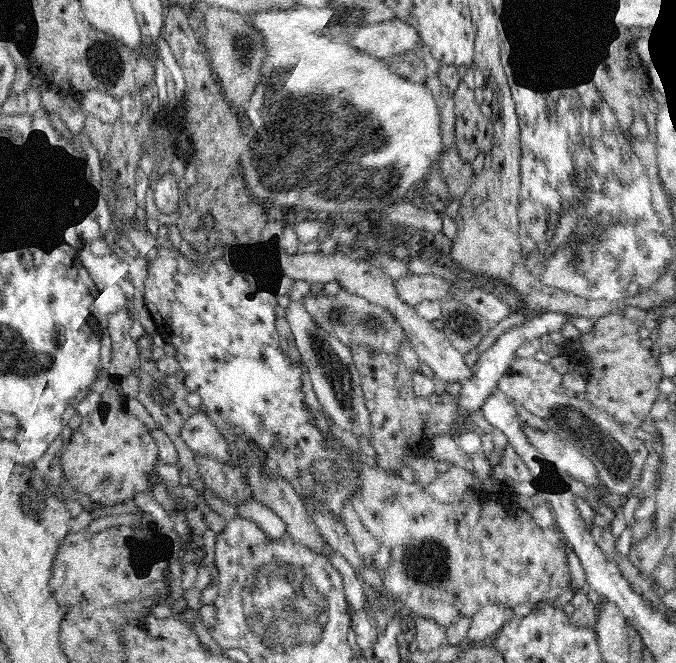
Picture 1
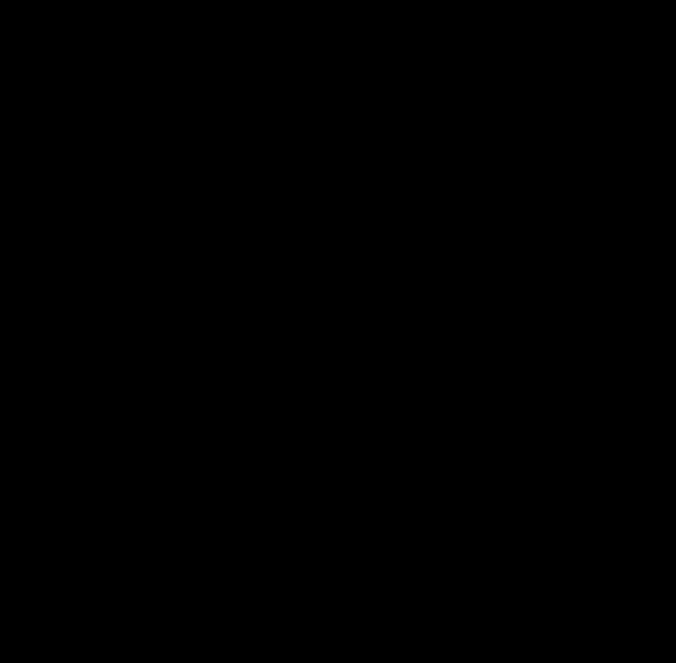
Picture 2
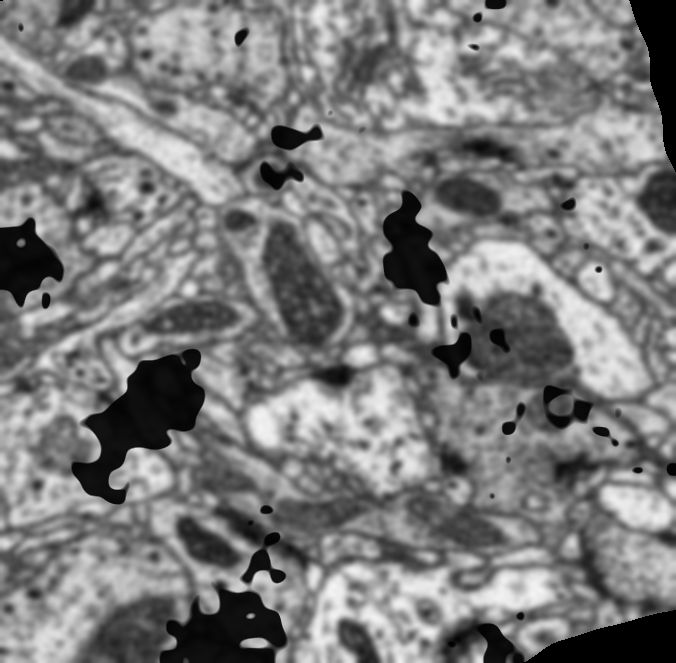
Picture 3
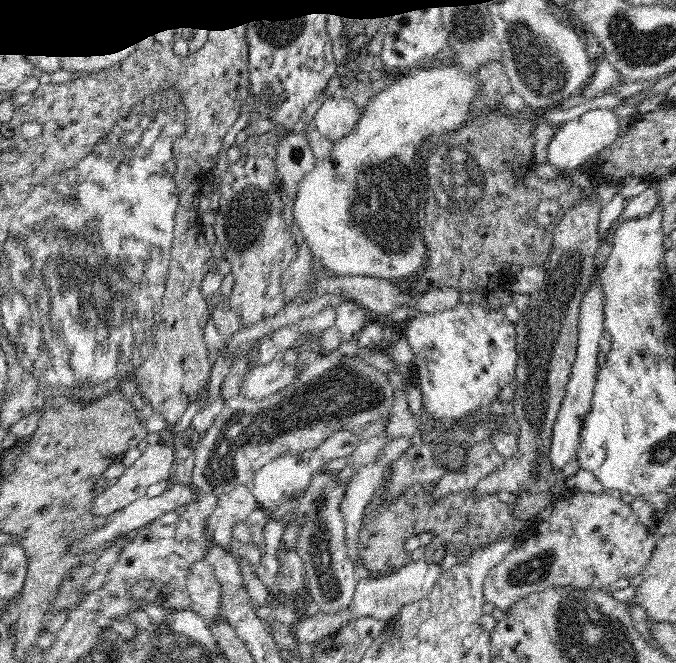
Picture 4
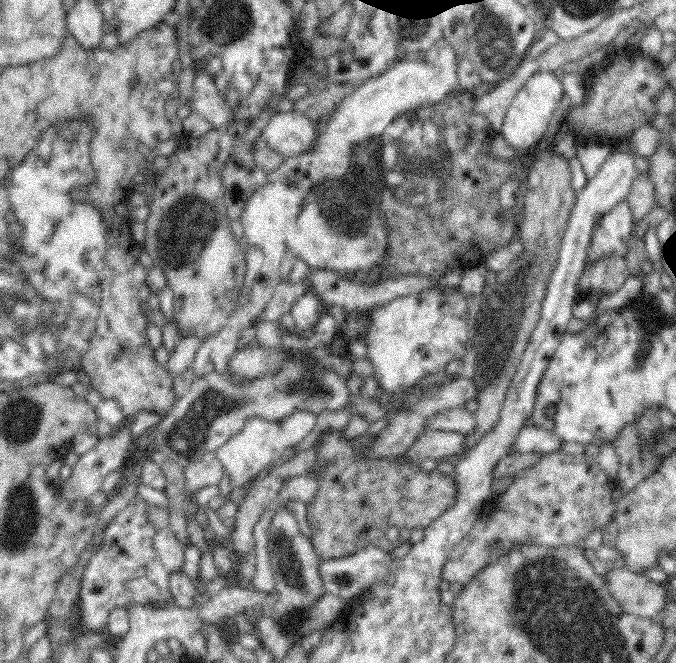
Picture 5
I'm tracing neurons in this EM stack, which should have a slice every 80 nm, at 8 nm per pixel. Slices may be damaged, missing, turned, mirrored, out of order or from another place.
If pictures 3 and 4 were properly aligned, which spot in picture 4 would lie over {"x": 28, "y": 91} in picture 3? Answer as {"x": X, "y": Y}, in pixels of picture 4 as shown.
{"x": 16, "y": 616}

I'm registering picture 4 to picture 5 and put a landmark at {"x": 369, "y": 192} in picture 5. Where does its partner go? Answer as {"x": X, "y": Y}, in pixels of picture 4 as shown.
{"x": 410, "y": 205}

